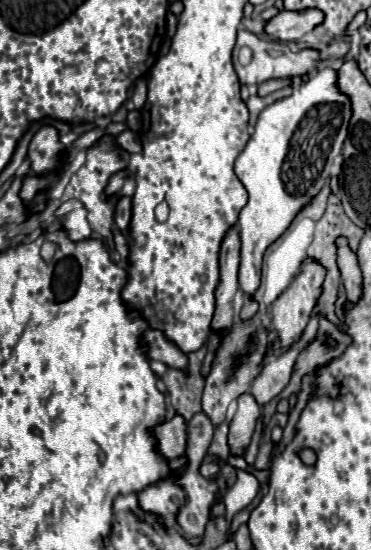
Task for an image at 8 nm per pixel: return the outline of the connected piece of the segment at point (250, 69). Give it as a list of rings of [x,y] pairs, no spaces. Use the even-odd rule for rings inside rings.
[[[240,28],[238,30],[238,40],[236,40],[236,46],[234,46],[234,54],[232,54],[232,60],[234,60],[234,68],[236,68],[236,74],[240,78],[242,84],[246,86],[258,86],[270,78],[284,78],[284,76],[302,76],[306,72],[310,72],[316,64],[316,58],[318,58],[318,52],[314,50],[298,50],[294,52],[288,44],[284,42],[268,42],[268,40],[262,40],[258,38],[256,34],[248,32],[246,28]],[[242,46],[248,46],[252,50],[252,62],[242,66],[238,62],[238,52]]]

